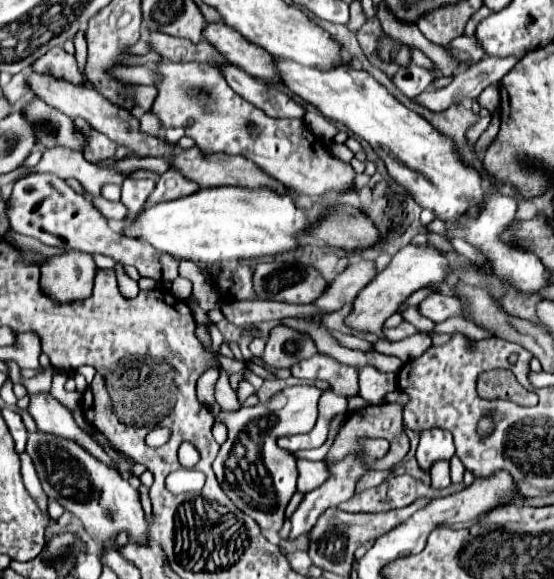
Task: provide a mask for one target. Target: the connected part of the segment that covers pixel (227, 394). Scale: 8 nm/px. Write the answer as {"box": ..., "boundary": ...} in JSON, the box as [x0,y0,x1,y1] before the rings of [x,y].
{"box":[215,370,237,412],"boundary":[[[221,370],[221,376],[217,380],[215,398],[217,398],[217,404],[221,406],[221,410],[225,410],[225,412],[237,410],[237,398],[235,398],[235,392],[231,390],[231,386],[229,386],[229,378],[227,378],[225,370]]]}

